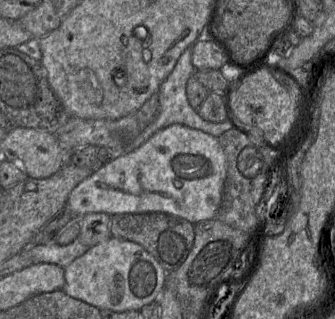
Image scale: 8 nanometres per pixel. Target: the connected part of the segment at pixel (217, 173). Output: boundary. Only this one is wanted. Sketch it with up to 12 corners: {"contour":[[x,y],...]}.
{"contour":[[172,124],[70,192],[64,209],[216,217],[218,139]]}

